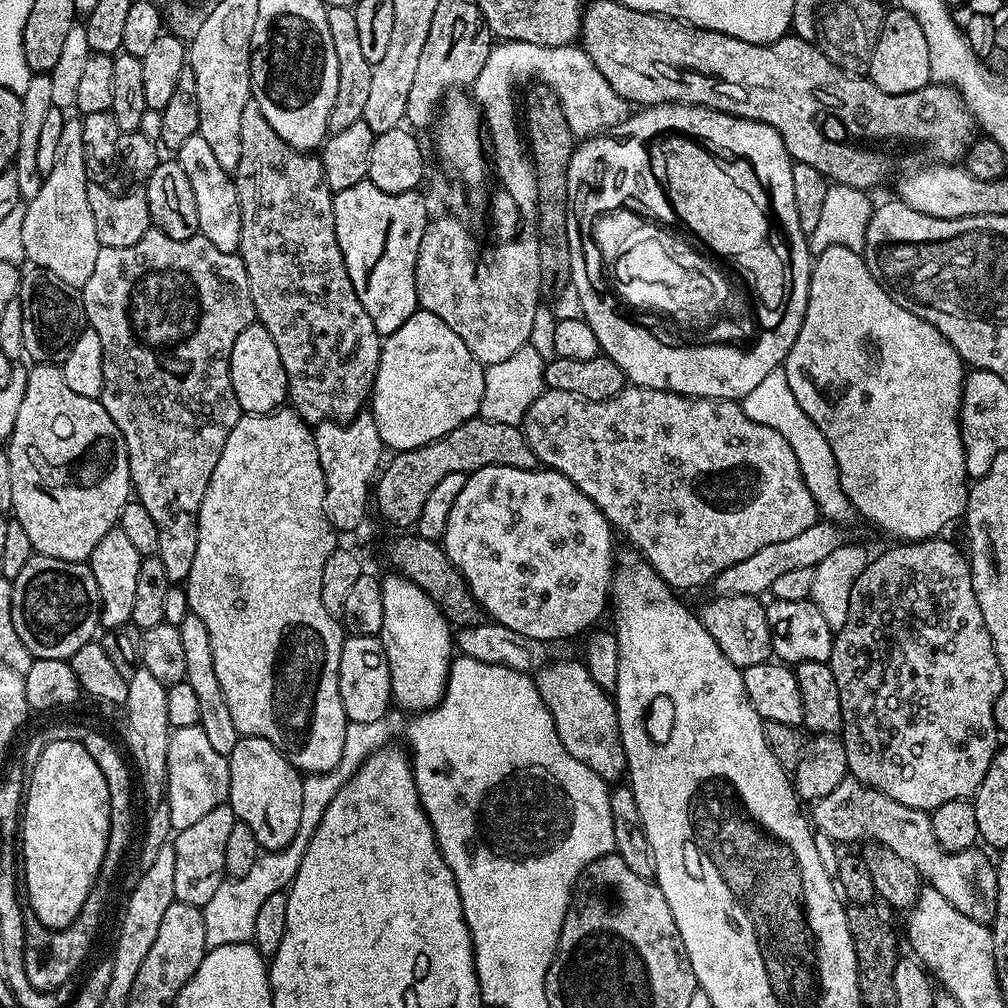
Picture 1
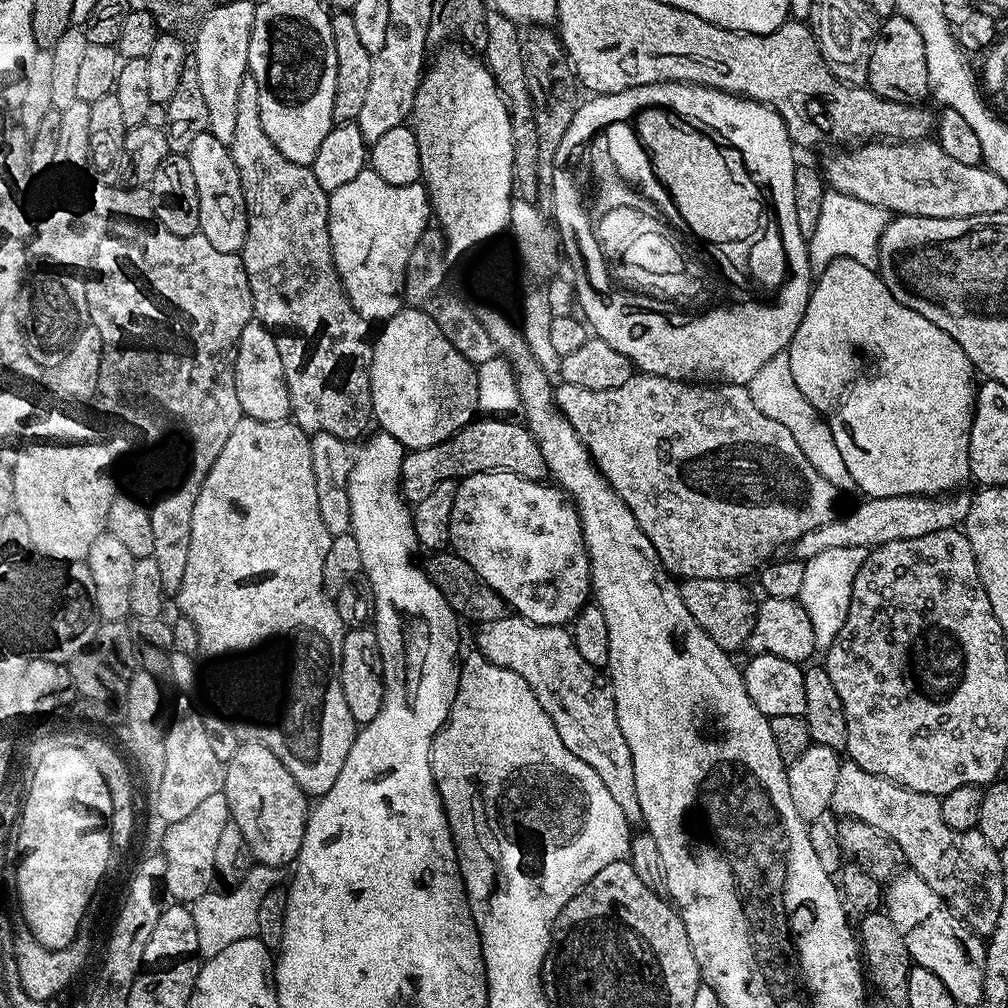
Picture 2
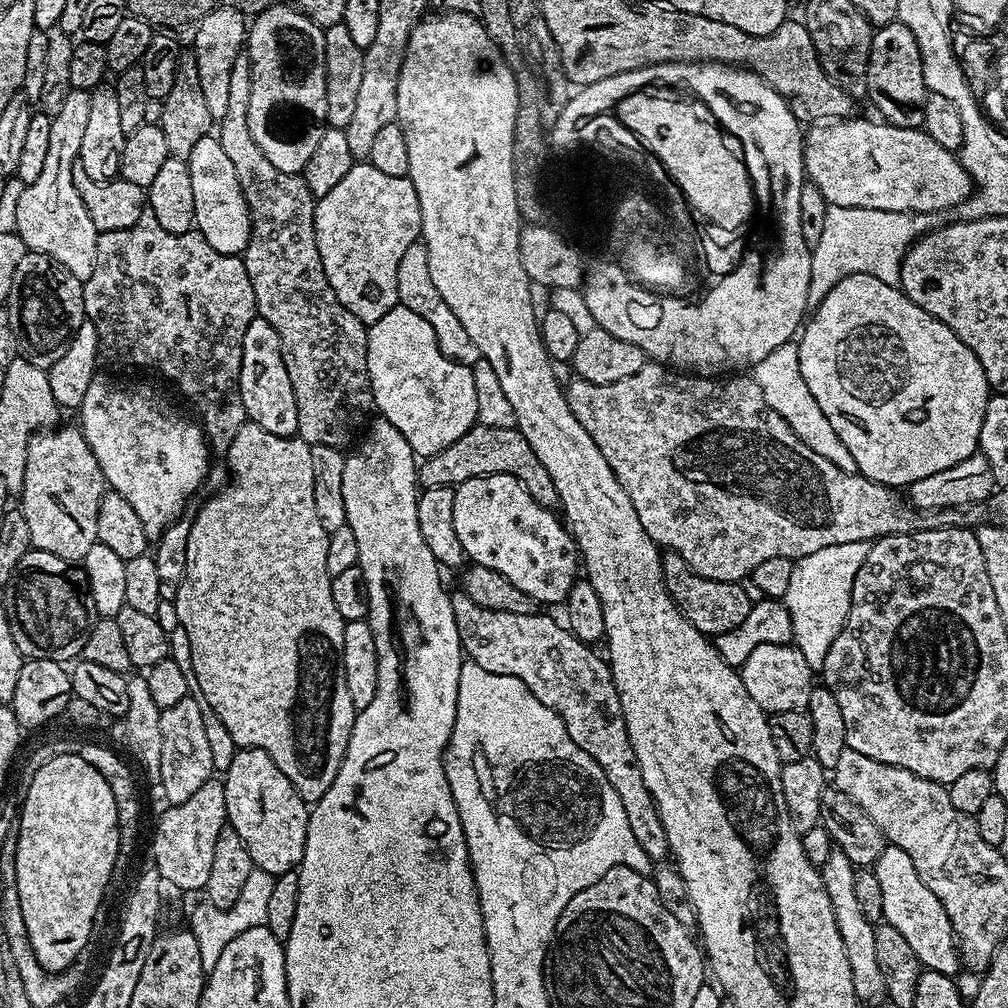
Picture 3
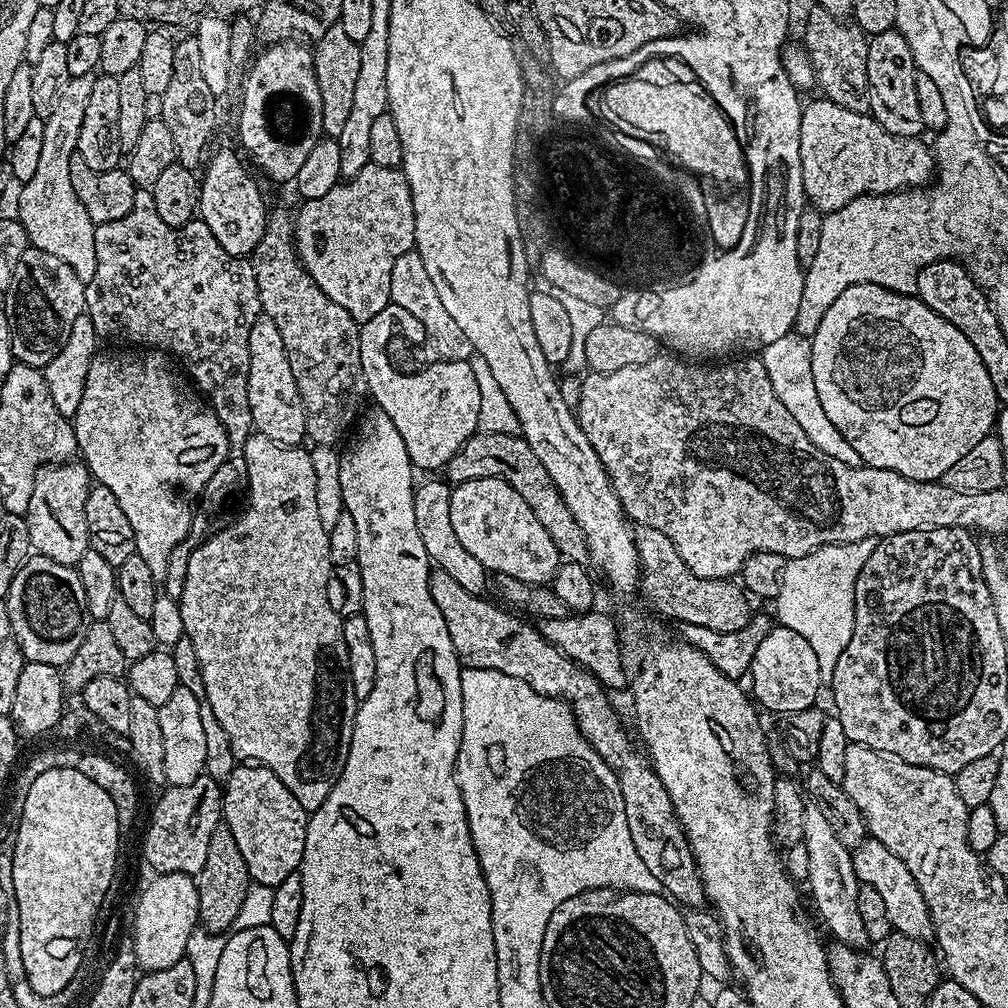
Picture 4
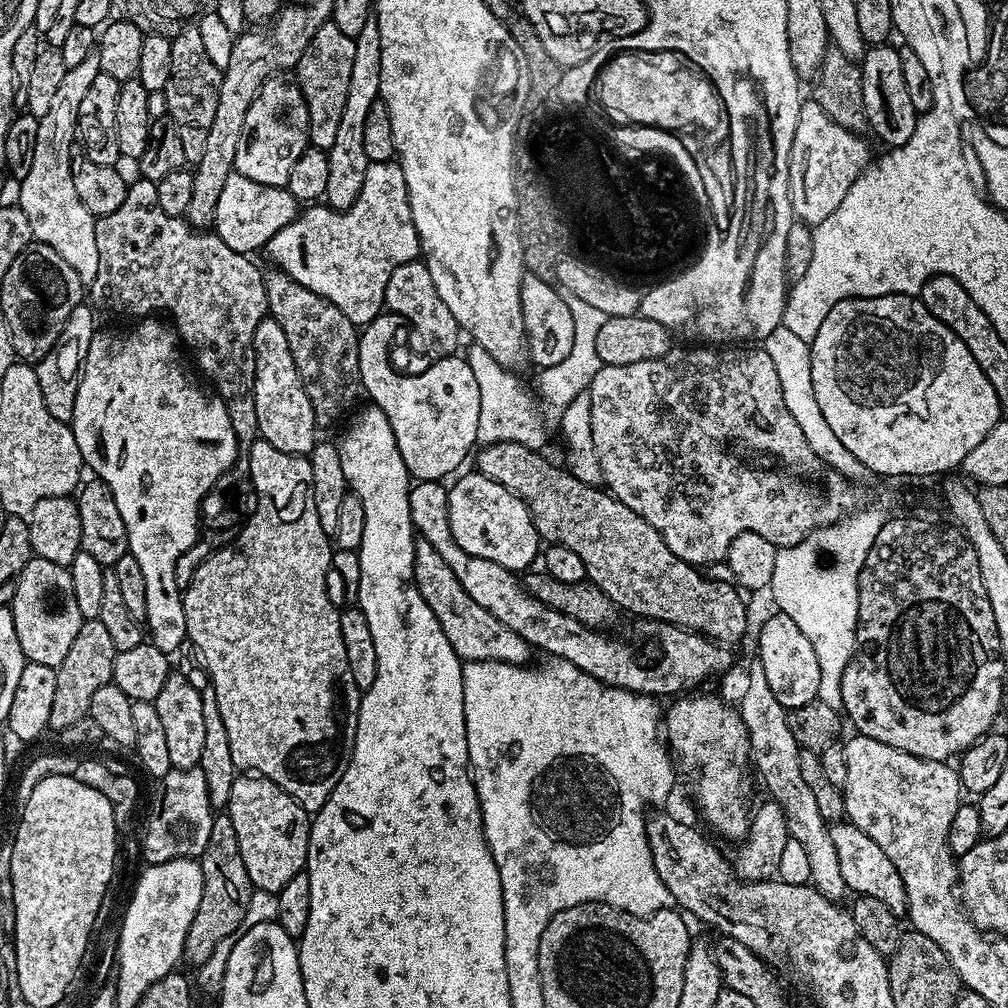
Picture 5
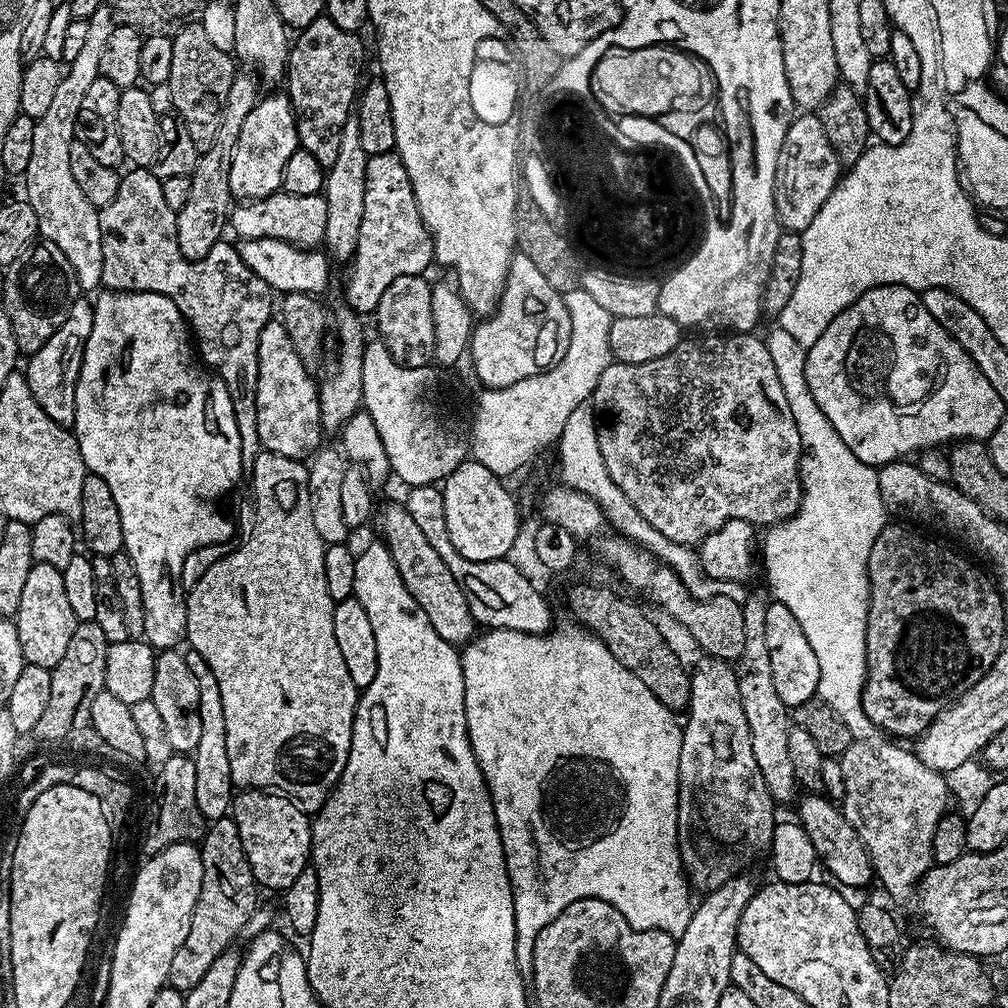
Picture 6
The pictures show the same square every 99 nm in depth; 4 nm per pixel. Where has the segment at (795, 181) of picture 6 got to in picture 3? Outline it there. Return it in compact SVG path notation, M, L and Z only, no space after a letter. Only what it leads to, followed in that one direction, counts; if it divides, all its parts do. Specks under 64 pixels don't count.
M837 118L831 122L817 123L807 129L804 138L803 175L818 186L818 190L822 190L822 198L826 198L829 206L937 214L943 208L952 208L960 203L963 205L966 198L973 195L972 175L965 170L959 155L938 146L938 142L934 142L923 127L903 128L879 119L856 119Z

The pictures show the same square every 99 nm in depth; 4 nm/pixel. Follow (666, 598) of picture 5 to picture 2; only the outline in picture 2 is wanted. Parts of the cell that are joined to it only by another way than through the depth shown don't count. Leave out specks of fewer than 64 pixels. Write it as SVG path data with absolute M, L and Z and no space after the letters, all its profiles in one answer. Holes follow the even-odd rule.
M473 418L453 436L434 446L405 451L400 490L409 505L415 506L418 502L422 502L422 498L430 495L430 490L434 490L438 482L447 480L459 482L470 474L497 470L513 472L527 480L544 482L549 479L546 458L542 458L538 442L523 423L512 418ZM690 578L679 581L682 602L690 610L690 618L714 638L714 642L723 652L735 653L735 648L743 649L747 645L756 621L757 597L752 597L750 589L740 580L719 580L718 578Z

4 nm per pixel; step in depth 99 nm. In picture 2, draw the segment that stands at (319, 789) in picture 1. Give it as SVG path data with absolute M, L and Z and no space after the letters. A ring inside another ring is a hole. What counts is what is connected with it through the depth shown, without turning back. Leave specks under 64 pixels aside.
M256 864L246 878L227 890L213 890L202 898L191 901L192 917L194 926L198 930L198 950L204 960L214 958L214 954L222 954L230 942L238 942L244 938L256 936L258 930L258 909L262 906L262 898L270 894L281 883L281 869L271 868L265 864ZM236 924L240 924L236 928ZM236 928L236 932L234 931Z

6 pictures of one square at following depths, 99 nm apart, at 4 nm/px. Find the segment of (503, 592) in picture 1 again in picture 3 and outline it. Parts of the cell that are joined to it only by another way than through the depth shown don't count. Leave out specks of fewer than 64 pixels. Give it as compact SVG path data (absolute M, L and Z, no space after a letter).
M495 472L456 485L454 534L465 557L473 564L490 566L510 578L518 590L530 594L537 605L563 605L570 586L578 579L578 553L565 521L551 508L543 508L510 474Z

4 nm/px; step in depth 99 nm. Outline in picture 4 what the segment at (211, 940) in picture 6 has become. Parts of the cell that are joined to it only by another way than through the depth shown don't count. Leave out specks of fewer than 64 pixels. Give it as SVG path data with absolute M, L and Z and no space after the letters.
M221 822L214 830L214 834L210 834L206 866L202 866L196 880L200 903L200 924L209 932L227 933L235 925L238 910L242 910L242 901L246 899L249 883L246 858L242 858L242 850L238 850L238 842L234 842L234 834L230 834L228 825Z

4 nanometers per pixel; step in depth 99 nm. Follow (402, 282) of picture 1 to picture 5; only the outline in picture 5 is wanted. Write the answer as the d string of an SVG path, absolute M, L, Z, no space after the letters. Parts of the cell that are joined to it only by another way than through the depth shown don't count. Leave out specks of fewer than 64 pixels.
M383 160L377 164L369 163L366 178L362 182L362 190L354 202L354 206L343 211L327 206L308 206L299 213L290 226L282 226L274 238L266 246L266 253L273 260L275 267L284 272L294 282L306 286L306 290L314 290L322 298L326 298L350 322L357 326L369 324L385 307L384 291L390 282L390 274L398 270L406 262L420 256L420 239L414 226L414 218L410 214L410 202L406 190L406 178L402 174L399 163Z

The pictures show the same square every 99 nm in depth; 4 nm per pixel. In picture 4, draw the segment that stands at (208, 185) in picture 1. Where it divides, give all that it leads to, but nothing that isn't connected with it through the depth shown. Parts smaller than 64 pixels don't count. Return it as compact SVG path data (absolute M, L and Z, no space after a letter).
M220 148L214 152L207 157L202 168L199 219L204 221L210 234L218 238L218 246L222 246L226 254L241 258L251 257L264 233L270 211L269 205L264 205L264 196L260 193L255 178L244 169L243 159L240 161L228 148Z

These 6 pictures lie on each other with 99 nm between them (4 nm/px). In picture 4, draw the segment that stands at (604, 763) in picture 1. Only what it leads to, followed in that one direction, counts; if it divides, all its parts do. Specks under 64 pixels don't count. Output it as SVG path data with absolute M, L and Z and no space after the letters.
M433 571L428 578L428 589L434 598L434 606L438 606L438 610L442 610L442 618L446 618L450 642L464 668L498 670L502 674L510 674L510 678L526 682L530 690L543 696L554 696L571 708L580 733L618 778L622 806L626 810L626 826L630 826L629 837L634 838L638 858L642 858L646 870L658 878L661 889L673 901L689 908L701 907L706 897L704 886L700 883L700 871L696 868L692 848L670 802L670 794L666 794L666 786L662 786L645 753L636 750L637 741L628 737L619 714L608 701L609 693L597 676L546 642L535 623L499 603L496 605L483 600L483 595L462 590L462 586L458 586L450 574Z

